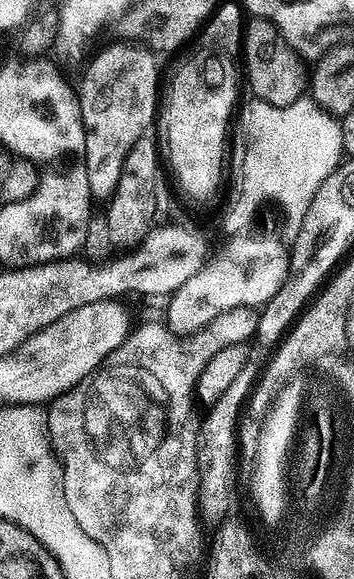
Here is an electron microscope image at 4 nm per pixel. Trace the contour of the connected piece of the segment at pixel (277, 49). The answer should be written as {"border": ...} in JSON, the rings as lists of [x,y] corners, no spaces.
{"border":[[[255,18],[247,21],[242,45],[242,61],[248,71],[251,95],[257,100],[265,100],[274,106],[290,106],[290,102],[301,99],[310,84],[310,72],[300,53],[286,43],[284,35],[269,20]]]}

